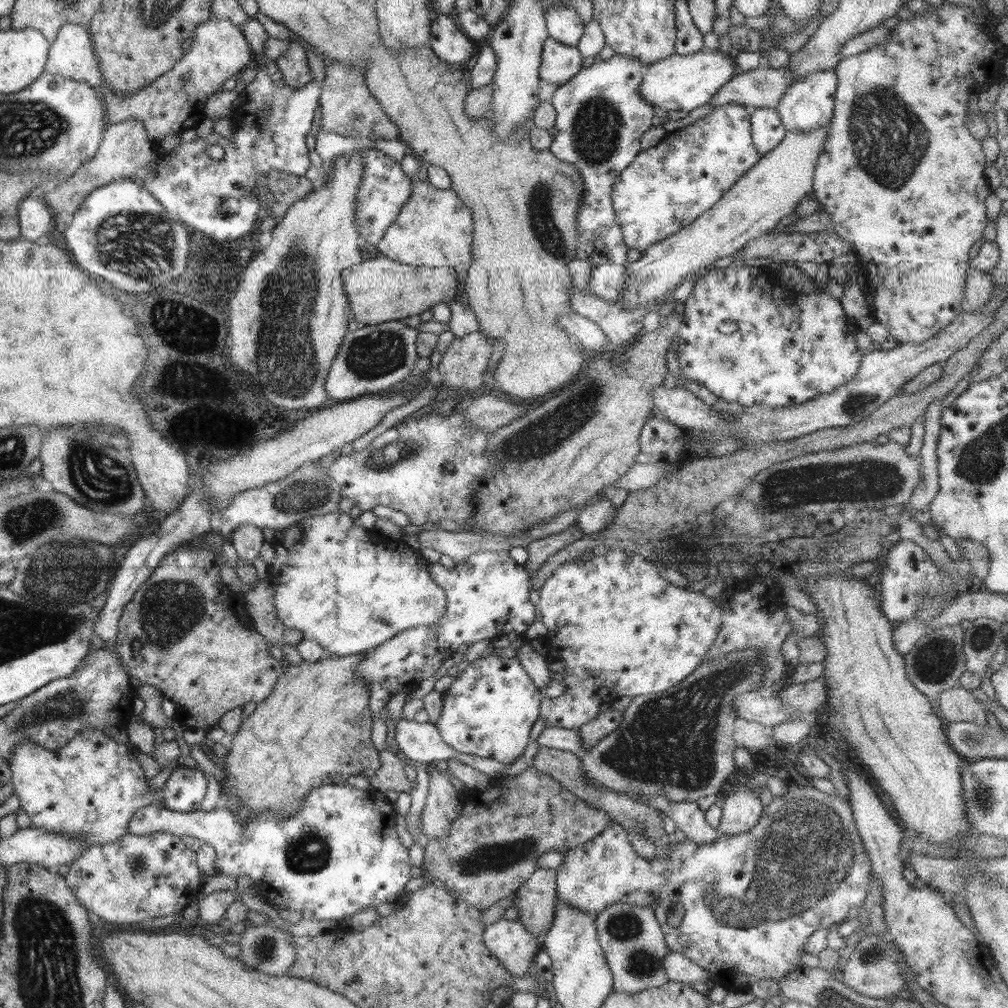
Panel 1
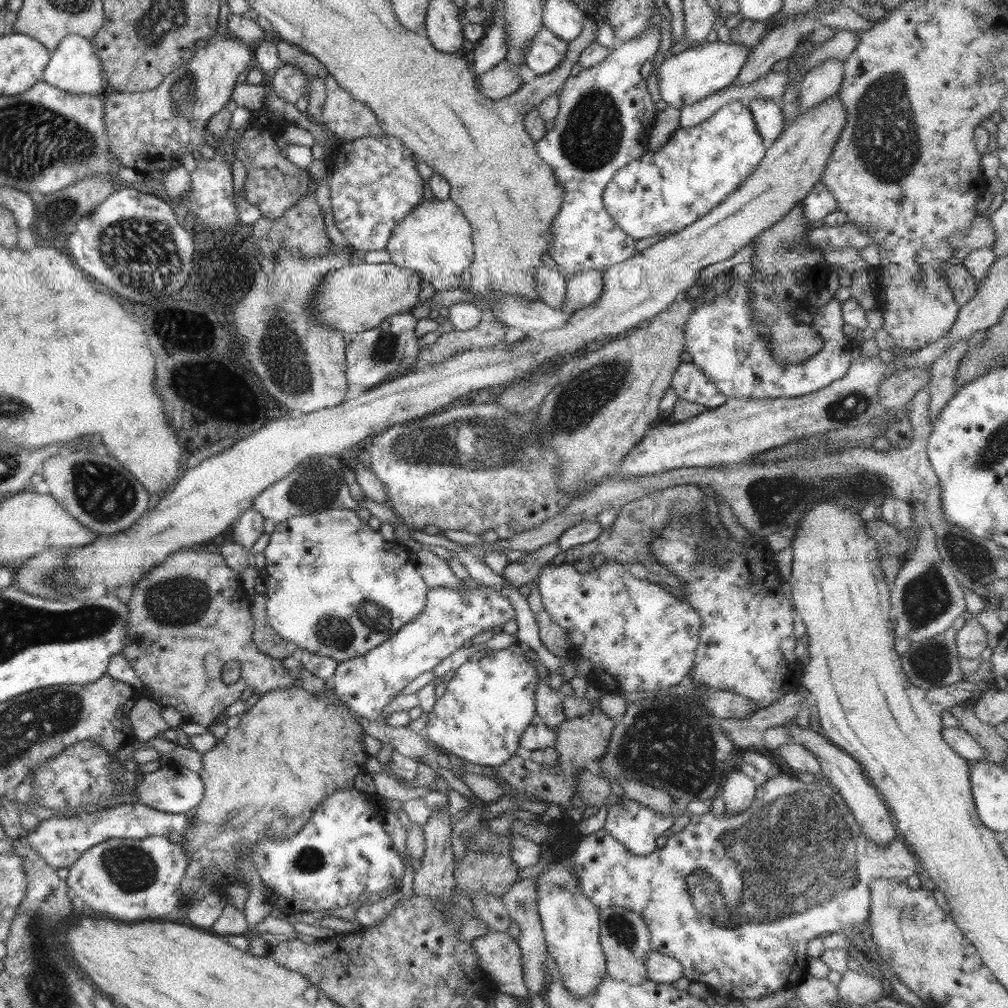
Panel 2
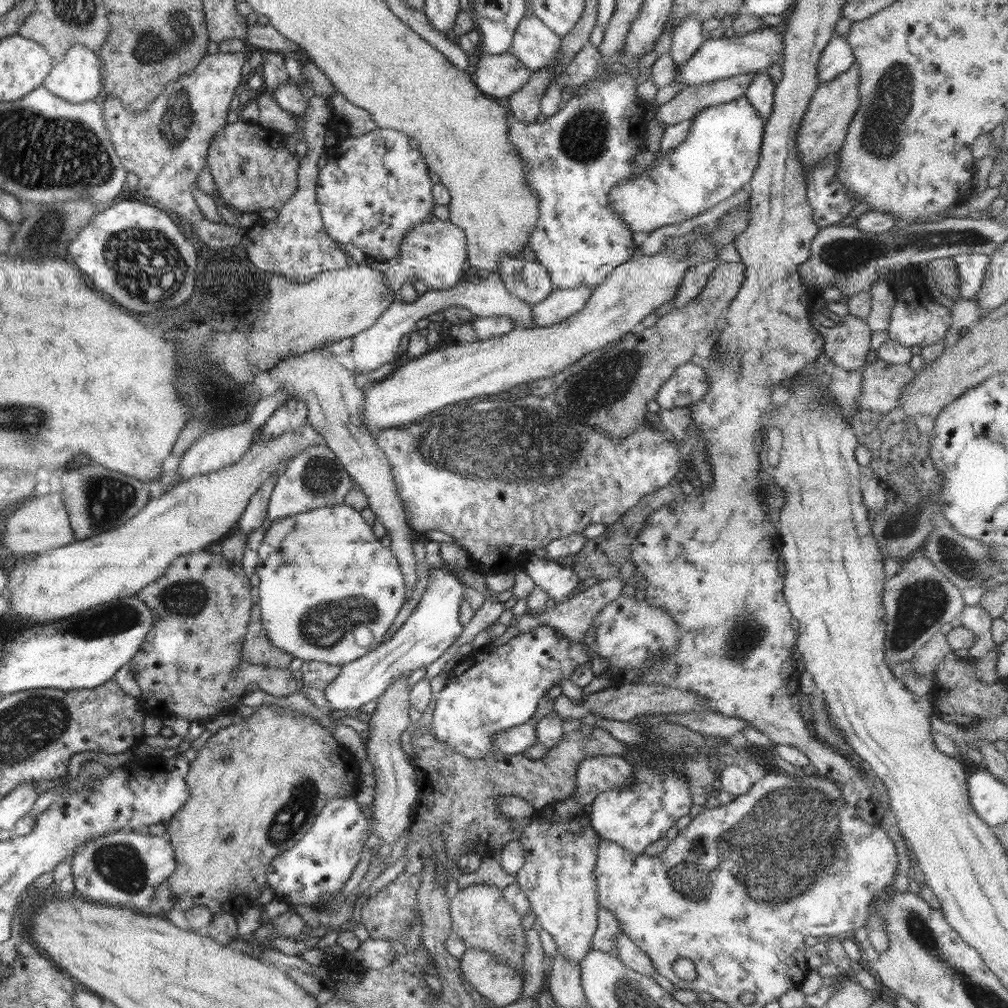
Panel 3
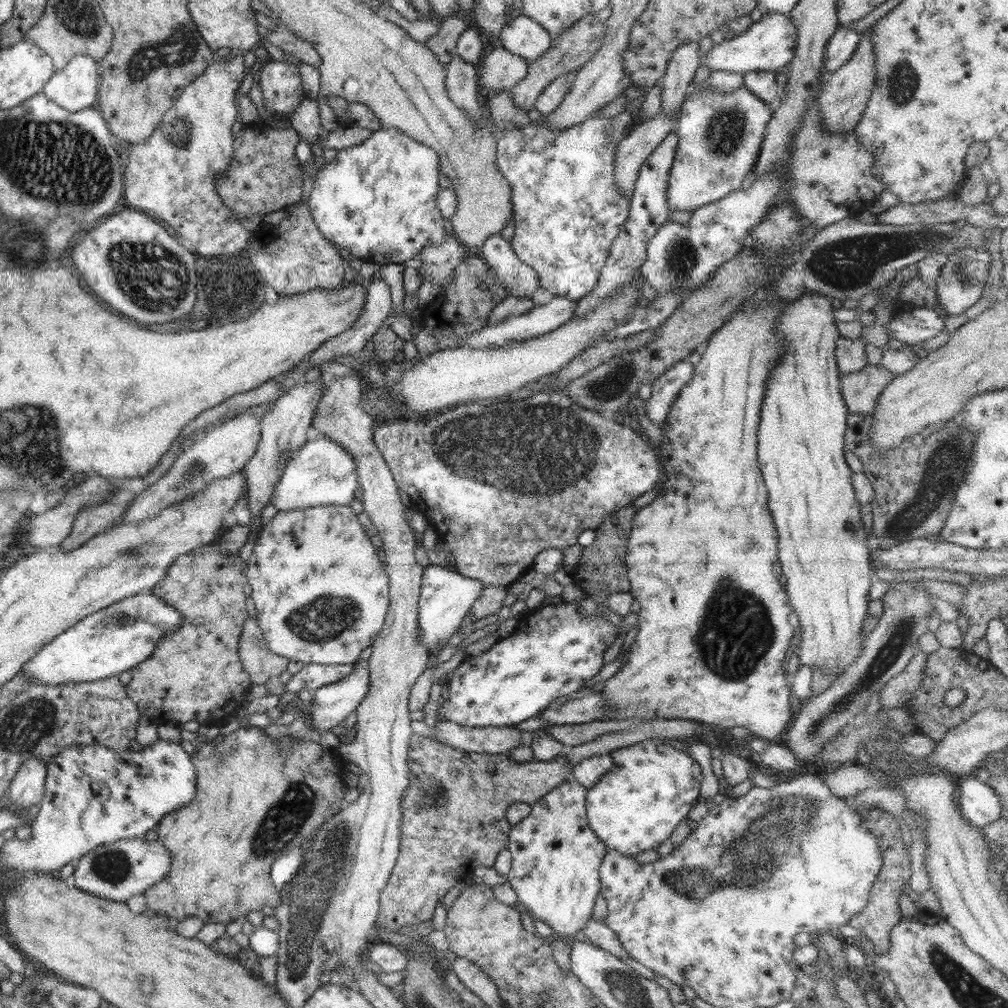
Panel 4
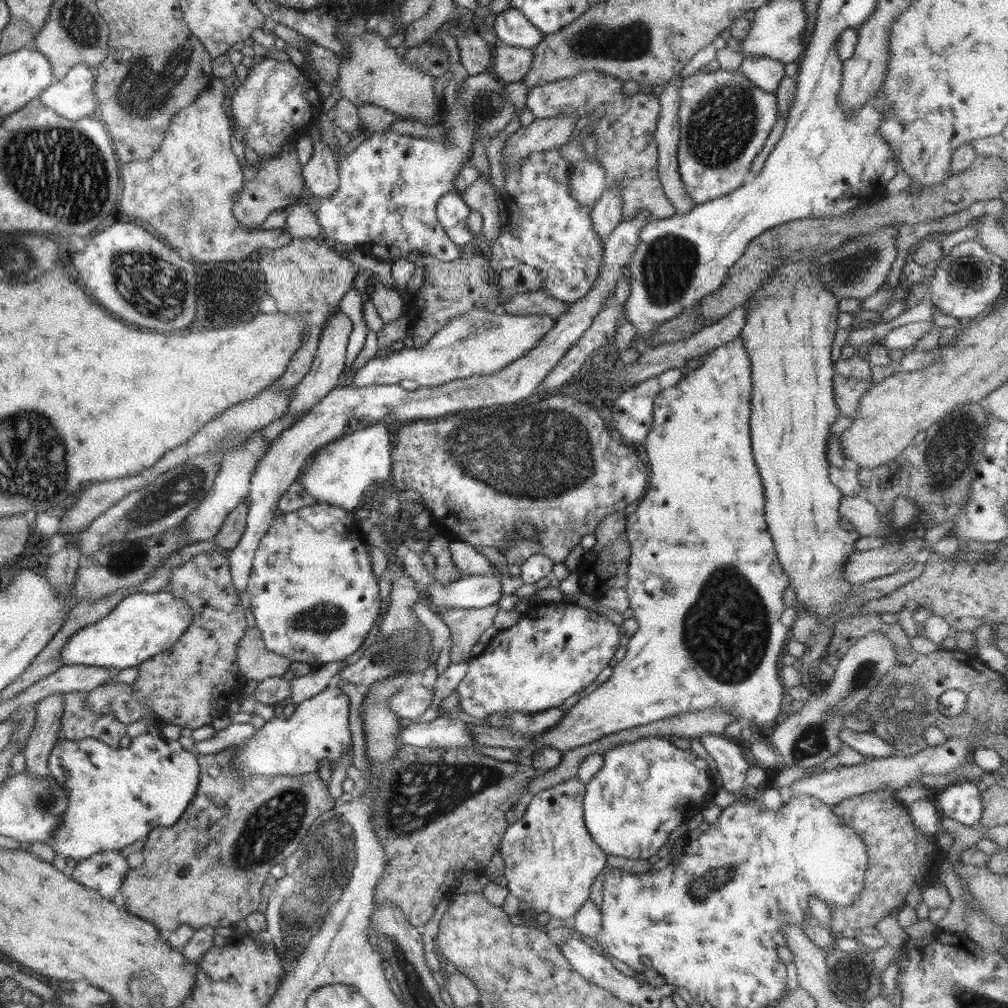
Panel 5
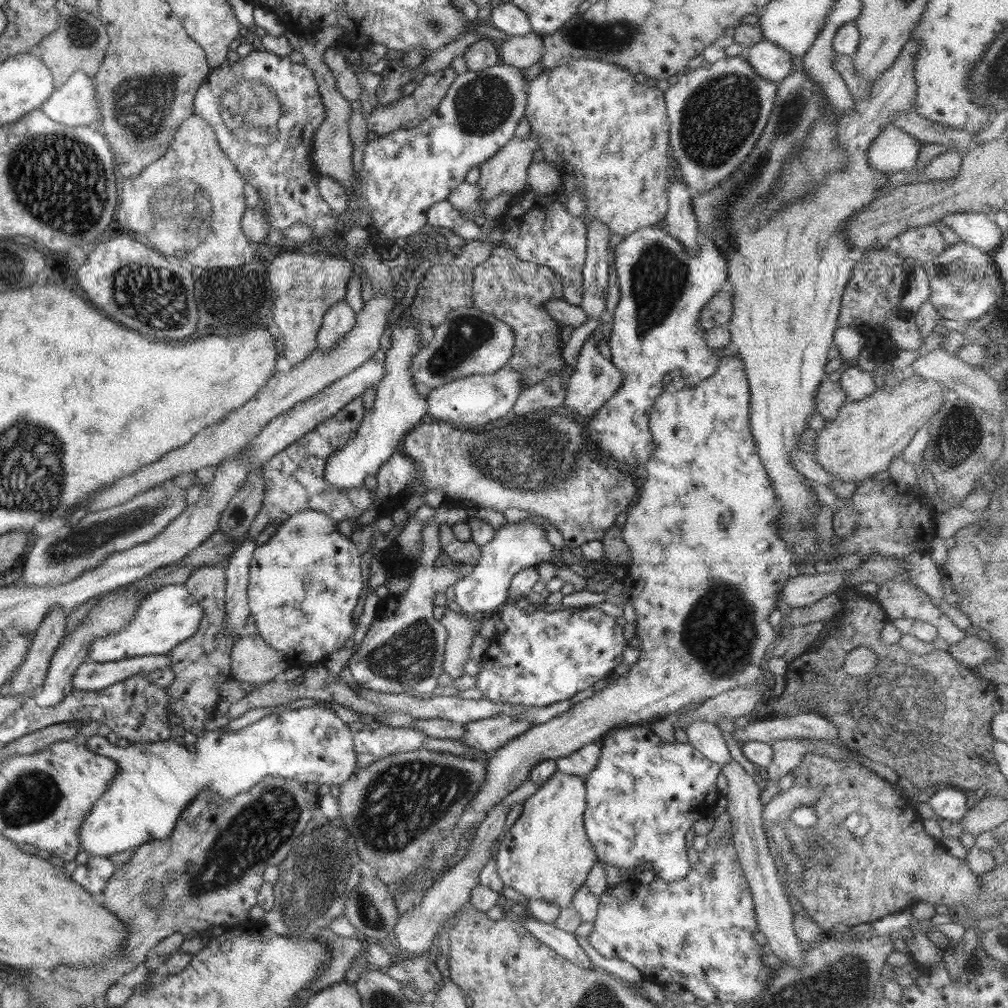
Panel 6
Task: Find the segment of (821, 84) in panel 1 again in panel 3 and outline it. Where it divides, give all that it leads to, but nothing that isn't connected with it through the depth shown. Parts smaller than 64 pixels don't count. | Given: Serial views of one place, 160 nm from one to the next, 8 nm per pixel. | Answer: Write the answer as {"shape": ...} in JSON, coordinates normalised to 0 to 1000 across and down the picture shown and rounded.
{"shape":[[[827,35],[815,51],[811,74],[813,83],[827,79],[848,63],[848,56],[838,37]]]}

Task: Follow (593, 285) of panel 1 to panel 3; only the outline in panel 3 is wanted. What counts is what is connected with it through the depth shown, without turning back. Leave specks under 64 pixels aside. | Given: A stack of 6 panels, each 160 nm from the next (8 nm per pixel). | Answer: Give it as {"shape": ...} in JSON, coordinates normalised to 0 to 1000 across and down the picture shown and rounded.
{"shape":[[[580,282],[567,288],[548,287],[538,300],[528,303],[529,321],[534,325],[544,325],[563,317],[579,306],[588,288]]]}

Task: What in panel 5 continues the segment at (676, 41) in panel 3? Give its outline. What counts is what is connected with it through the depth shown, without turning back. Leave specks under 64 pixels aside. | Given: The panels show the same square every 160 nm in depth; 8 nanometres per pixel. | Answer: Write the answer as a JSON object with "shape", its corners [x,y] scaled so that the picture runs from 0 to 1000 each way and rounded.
{"shape":[[[676,71],[669,77],[666,77],[659,85],[658,92],[654,95],[657,106],[655,117],[653,118],[652,128],[650,131],[650,140],[652,141],[652,172],[661,196],[670,206],[671,213],[681,212],[689,203],[689,200],[683,194],[675,172],[673,171],[672,147],[675,137],[675,124],[672,109],[674,108],[674,87],[678,77]]]}

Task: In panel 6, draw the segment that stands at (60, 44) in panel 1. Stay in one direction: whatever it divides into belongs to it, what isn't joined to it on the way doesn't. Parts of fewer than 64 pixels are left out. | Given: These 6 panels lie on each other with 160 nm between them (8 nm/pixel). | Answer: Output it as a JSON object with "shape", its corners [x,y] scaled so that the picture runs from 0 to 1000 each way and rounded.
{"shape":[[[75,70],[60,87],[54,88],[41,108],[48,117],[60,123],[87,125],[99,113],[93,85],[92,76]]]}

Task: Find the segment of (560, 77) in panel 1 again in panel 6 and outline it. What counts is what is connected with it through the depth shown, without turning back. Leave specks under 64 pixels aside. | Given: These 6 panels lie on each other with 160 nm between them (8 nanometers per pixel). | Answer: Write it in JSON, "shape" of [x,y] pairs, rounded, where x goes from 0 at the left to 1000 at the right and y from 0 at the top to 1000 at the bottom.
{"shape":[[[496,2],[495,5],[487,7],[487,9],[488,14],[482,24],[488,32],[494,30],[506,37],[520,36],[522,33],[529,32],[524,16],[510,3]]]}

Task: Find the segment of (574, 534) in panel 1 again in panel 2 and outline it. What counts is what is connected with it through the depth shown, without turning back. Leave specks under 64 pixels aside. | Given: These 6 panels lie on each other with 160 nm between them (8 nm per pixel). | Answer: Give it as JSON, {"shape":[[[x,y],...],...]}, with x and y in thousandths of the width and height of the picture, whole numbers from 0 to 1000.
{"shape":[[[553,537],[546,538],[537,542],[530,548],[522,548],[524,551],[514,558],[504,559],[502,563],[499,563],[497,570],[503,577],[515,583],[523,577],[528,577],[535,572],[537,563],[543,559],[548,558],[548,555],[557,547]]]}

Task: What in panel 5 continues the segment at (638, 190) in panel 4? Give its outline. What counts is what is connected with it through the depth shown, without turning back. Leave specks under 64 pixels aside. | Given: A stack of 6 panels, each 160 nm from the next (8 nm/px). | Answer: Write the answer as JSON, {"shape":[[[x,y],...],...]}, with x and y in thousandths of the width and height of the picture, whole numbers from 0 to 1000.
{"shape":[[[644,210],[632,212],[616,219],[605,231],[600,240],[598,261],[595,273],[589,284],[575,298],[563,303],[563,309],[556,313],[550,323],[525,347],[518,356],[512,356],[501,366],[486,372],[474,372],[446,378],[437,384],[419,384],[411,389],[402,387],[396,381],[366,382],[357,385],[333,384],[325,389],[315,401],[301,411],[289,425],[282,427],[274,437],[270,438],[260,456],[251,466],[247,486],[247,506],[245,521],[240,534],[234,542],[224,549],[232,583],[236,588],[245,583],[251,554],[270,515],[276,505],[277,497],[286,483],[297,474],[303,456],[315,444],[329,439],[339,433],[347,416],[364,414],[368,419],[385,414],[395,421],[403,421],[415,416],[433,416],[460,408],[484,406],[491,402],[508,402],[531,395],[534,383],[562,352],[562,348],[583,327],[589,314],[601,306],[601,300],[609,292],[613,276],[622,270],[623,261],[628,259],[634,232],[640,222],[649,217]]]}

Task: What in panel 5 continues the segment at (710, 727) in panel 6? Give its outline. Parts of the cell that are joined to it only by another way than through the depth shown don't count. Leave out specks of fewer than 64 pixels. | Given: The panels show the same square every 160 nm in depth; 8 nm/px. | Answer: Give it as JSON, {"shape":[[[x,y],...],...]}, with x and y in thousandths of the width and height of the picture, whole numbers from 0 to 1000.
{"shape":[[[710,727],[697,728],[693,735],[710,755],[717,781],[724,787],[741,783],[740,766],[745,758],[742,758],[736,749],[736,739]]]}

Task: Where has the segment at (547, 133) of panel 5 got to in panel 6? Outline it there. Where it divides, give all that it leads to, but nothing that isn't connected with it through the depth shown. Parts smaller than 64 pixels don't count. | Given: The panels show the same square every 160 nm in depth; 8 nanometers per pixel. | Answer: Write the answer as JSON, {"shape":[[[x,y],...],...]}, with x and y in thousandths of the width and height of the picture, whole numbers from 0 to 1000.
{"shape":[[[526,135],[523,138],[509,136],[504,143],[501,143],[492,154],[480,160],[476,166],[476,178],[473,184],[477,187],[477,196],[482,198],[482,202],[488,196],[507,190],[512,192],[522,187],[524,177],[524,166],[528,161],[529,151],[535,148],[535,139],[531,135]]]}

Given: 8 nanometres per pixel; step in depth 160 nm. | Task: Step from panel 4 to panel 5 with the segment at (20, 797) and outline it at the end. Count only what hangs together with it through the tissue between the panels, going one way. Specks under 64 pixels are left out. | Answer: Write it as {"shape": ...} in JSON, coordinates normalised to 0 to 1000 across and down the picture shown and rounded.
{"shape":[[[55,687],[40,693],[35,702],[35,717],[23,742],[25,764],[33,771],[50,769],[48,753],[57,737],[58,723],[63,704],[64,688]]]}

